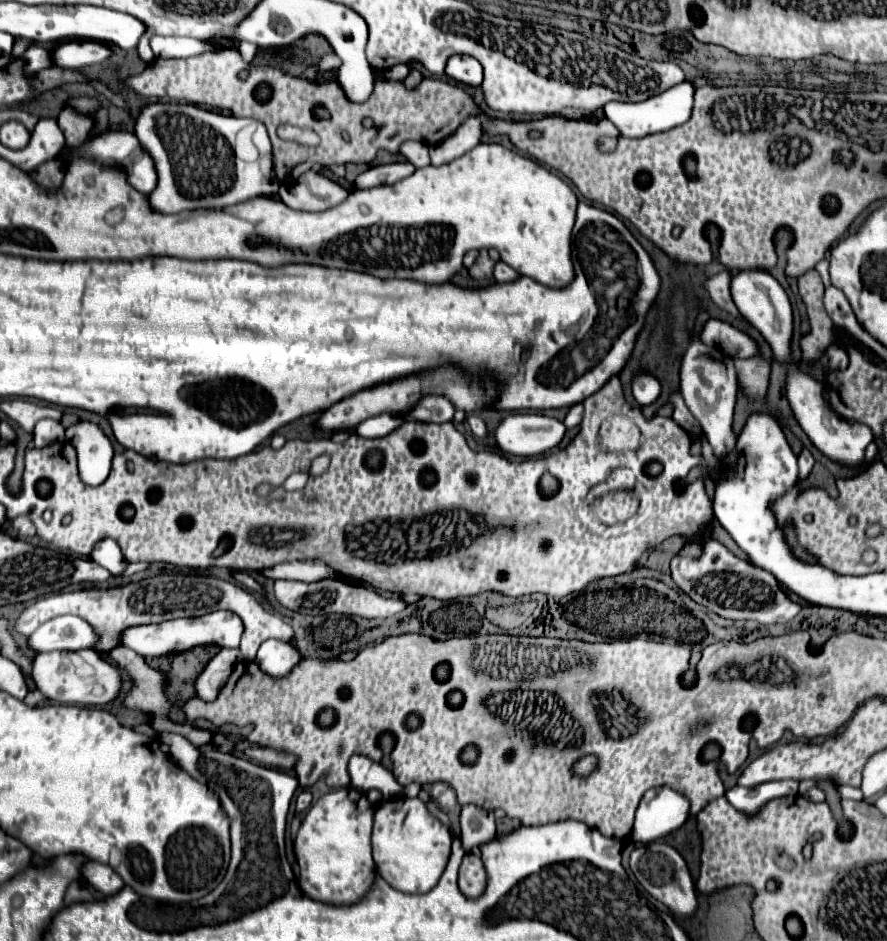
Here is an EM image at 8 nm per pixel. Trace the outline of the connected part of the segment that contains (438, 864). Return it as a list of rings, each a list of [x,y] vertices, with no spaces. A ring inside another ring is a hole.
[[[404,794],[382,800],[374,814],[372,848],[378,874],[398,892],[426,894],[432,890],[450,858],[452,834],[438,818],[434,818],[420,798],[406,798]],[[428,816],[428,826],[426,826]]]

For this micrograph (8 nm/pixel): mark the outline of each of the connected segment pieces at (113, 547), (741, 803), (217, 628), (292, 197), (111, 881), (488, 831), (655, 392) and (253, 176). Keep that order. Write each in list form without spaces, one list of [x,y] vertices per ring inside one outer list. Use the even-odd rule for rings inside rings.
[[[104,538],[104,540],[96,542],[94,548],[92,548],[90,558],[92,558],[96,564],[104,566],[112,576],[120,576],[120,574],[126,570],[126,566],[128,566],[128,562],[126,562],[124,556],[122,556],[120,546],[118,546],[116,540],[112,540],[112,538]]]
[[[778,780],[778,782],[766,782],[754,788],[742,788],[742,786],[734,786],[726,791],[727,800],[736,806],[742,812],[754,812],[758,808],[762,808],[768,800],[778,798],[778,796],[797,796],[798,780]]]
[[[216,610],[212,614],[204,614],[198,618],[180,618],[180,620],[168,620],[160,624],[147,624],[128,628],[122,636],[122,644],[126,648],[132,648],[140,656],[170,656],[178,652],[188,652],[196,646],[208,646],[216,644],[220,648],[238,648],[242,638],[244,626],[240,618],[232,612]]]
[[[304,172],[292,186],[280,188],[280,200],[292,210],[302,212],[322,212],[338,206],[348,198],[348,190],[338,182],[322,176],[320,172]]]
[[[88,860],[82,868],[82,878],[94,886],[98,892],[102,892],[104,896],[112,896],[116,892],[120,892],[124,888],[124,882],[122,878],[106,864],[100,864],[100,862],[94,862],[94,860]]]
[[[464,804],[460,812],[460,826],[462,826],[462,844],[464,850],[470,852],[474,846],[486,844],[496,838],[496,824],[494,812],[484,810],[476,804]]]
[[[650,380],[648,386],[640,386],[638,390],[634,390],[634,398],[640,406],[648,406],[648,404],[654,404],[662,392],[662,386],[658,380]],[[654,382],[654,384],[650,384]]]
[[[154,102],[142,106],[134,132],[144,146],[144,150],[154,158],[156,170],[158,170],[158,186],[156,190],[148,196],[150,206],[154,206],[156,212],[160,214],[174,214],[190,208],[204,208],[204,206],[214,206],[214,208],[224,208],[230,204],[240,204],[244,200],[250,200],[254,196],[264,196],[264,194],[276,194],[280,188],[280,182],[276,180],[274,174],[262,168],[260,162],[244,162],[234,156],[234,142],[238,130],[242,126],[248,126],[248,118],[236,118],[236,116],[224,116],[212,110],[204,110],[196,104],[168,104],[168,102]]]

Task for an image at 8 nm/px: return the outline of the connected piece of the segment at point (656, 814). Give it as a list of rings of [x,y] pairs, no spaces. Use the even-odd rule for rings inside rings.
[[[668,786],[650,788],[636,810],[634,836],[646,836],[648,840],[658,840],[674,830],[678,830],[690,812],[690,802],[682,792]]]

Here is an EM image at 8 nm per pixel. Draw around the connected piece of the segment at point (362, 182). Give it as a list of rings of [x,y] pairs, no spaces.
[[[400,162],[400,164],[384,164],[384,166],[374,166],[366,172],[362,172],[356,178],[356,188],[374,188],[380,184],[394,184],[406,176],[410,176],[416,168],[410,162]]]

